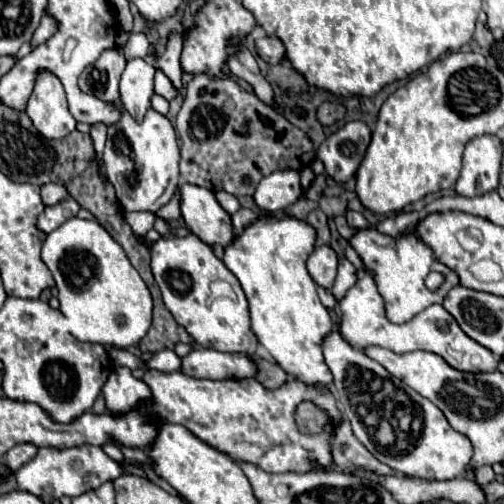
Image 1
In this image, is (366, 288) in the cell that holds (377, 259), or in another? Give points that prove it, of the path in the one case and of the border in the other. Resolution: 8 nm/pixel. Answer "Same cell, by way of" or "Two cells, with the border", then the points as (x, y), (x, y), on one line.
Two cells, with the border (365, 269), (371, 271), (375, 277), (379, 294), (381, 294), (385, 301), (387, 318), (395, 324), (404, 324), (412, 318)

